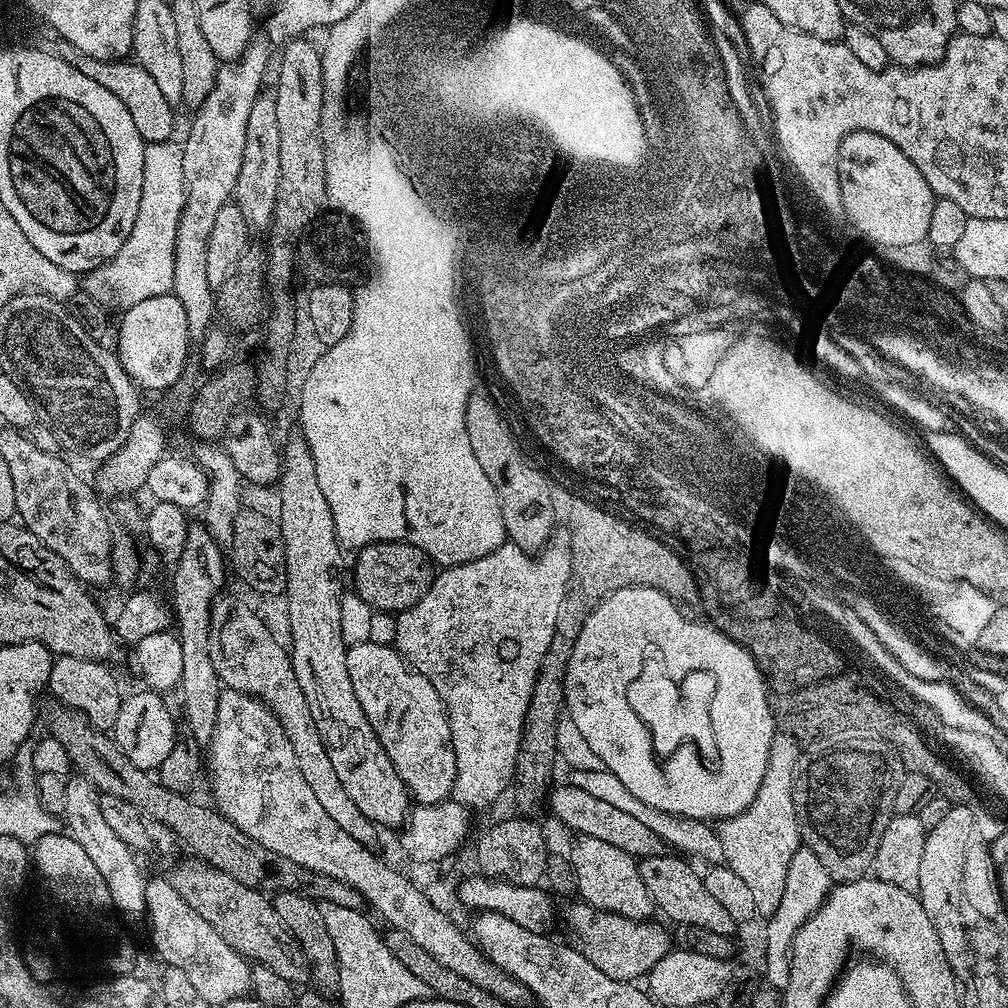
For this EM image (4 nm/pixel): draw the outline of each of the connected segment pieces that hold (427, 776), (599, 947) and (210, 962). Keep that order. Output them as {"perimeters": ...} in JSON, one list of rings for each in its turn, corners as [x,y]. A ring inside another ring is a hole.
{"perimeters":[[[[351,645],[346,654],[346,670],[350,670],[354,694],[358,694],[378,742],[382,742],[411,799],[416,804],[438,804],[449,799],[456,777],[456,755],[448,712],[442,698],[438,698],[438,690],[392,646]]],[[[577,902],[568,912],[568,936],[573,948],[602,974],[615,980],[636,982],[647,977],[648,971],[670,951],[670,932],[648,920],[631,920],[585,902]]],[[[149,879],[145,883],[146,888],[146,924],[152,927],[152,944],[156,952],[165,961],[167,967],[182,970],[186,978],[190,978],[206,998],[209,1006],[228,1005],[232,1000],[239,1000],[249,995],[252,983],[250,974],[252,967],[249,961],[239,956],[232,947],[206,922],[206,918],[194,914],[186,902],[174,890],[171,879],[164,880]]]]}

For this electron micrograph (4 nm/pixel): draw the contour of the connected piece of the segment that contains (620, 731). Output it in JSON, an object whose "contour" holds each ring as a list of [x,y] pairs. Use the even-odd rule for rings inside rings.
{"contour":[[[629,586],[627,588],[620,588],[617,592],[612,592],[605,600],[601,600],[597,608],[590,614],[590,618],[586,618],[586,622],[582,626],[582,630],[578,633],[578,638],[574,642],[574,650],[570,650],[570,662],[564,671],[564,706],[566,709],[566,716],[574,720],[574,725],[578,726],[579,733],[582,734],[583,738],[586,738],[587,745],[600,757],[603,767],[607,769],[607,771],[614,773],[618,778],[618,782],[622,782],[622,786],[626,786],[626,790],[630,790],[630,794],[634,794],[642,802],[646,802],[658,810],[672,812],[675,816],[685,816],[690,820],[719,822],[728,819],[729,816],[737,816],[739,812],[745,812],[750,806],[750,802],[756,797],[758,786],[762,782],[762,778],[766,772],[766,766],[768,765],[768,759],[770,758],[770,735],[774,731],[770,729],[771,724],[769,724],[768,721],[768,712],[764,710],[764,695],[760,689],[760,677],[756,675],[756,668],[753,667],[750,659],[751,654],[738,642],[731,641],[725,634],[722,634],[719,628],[713,626],[711,623],[708,623],[709,625],[704,623],[705,622],[701,622],[700,620],[686,622],[685,618],[682,618],[676,611],[673,600],[653,588]],[[638,642],[652,642],[652,644],[656,642],[660,648],[664,648],[666,654],[668,654],[668,668],[672,670],[674,676],[689,677],[708,672],[710,674],[710,679],[712,679],[711,695],[708,697],[707,707],[709,735],[711,737],[709,746],[707,749],[704,749],[703,744],[700,744],[699,740],[681,741],[681,746],[678,746],[670,757],[670,759],[672,759],[672,774],[668,775],[666,775],[663,767],[661,767],[657,757],[654,755],[652,735],[648,733],[648,728],[641,720],[638,720],[638,718],[634,716],[632,708],[628,706],[626,684],[630,684],[630,680],[628,680],[628,668],[626,668],[628,662],[624,660],[624,654],[628,654],[628,658],[630,658],[630,654],[636,654],[636,658],[638,658],[638,656],[640,656],[640,652],[638,652]],[[682,772],[688,772],[688,792],[684,792],[684,780],[680,777]]]}

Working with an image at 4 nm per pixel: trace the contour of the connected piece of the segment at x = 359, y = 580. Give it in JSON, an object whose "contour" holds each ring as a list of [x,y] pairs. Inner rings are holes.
{"contour":[[[380,540],[376,544],[365,544],[355,553],[356,588],[355,595],[363,598],[369,609],[377,612],[399,614],[404,612],[426,590],[430,590],[434,565],[428,553],[404,540]]]}

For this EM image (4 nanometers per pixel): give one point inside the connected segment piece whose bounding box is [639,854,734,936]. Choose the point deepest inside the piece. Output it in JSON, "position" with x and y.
{"position":[677,891]}

